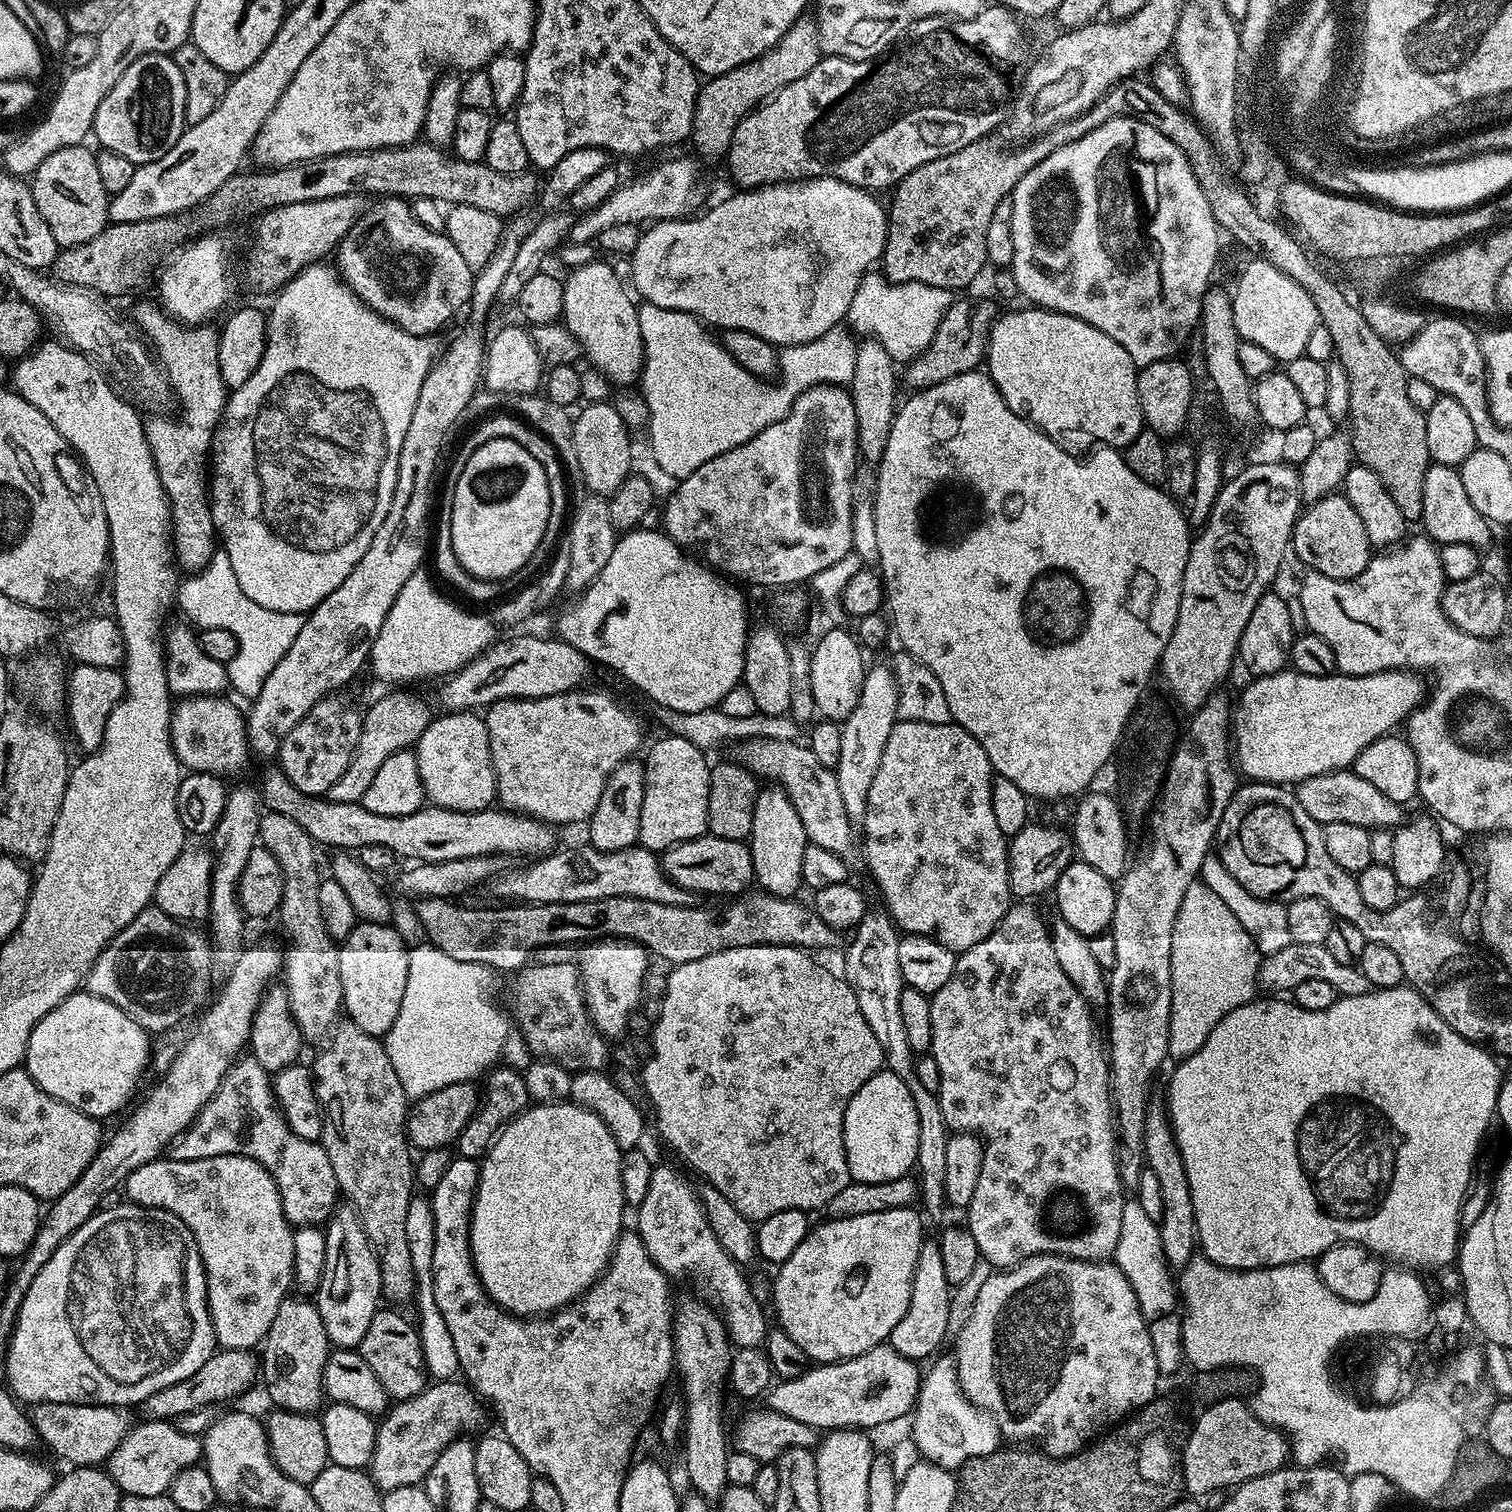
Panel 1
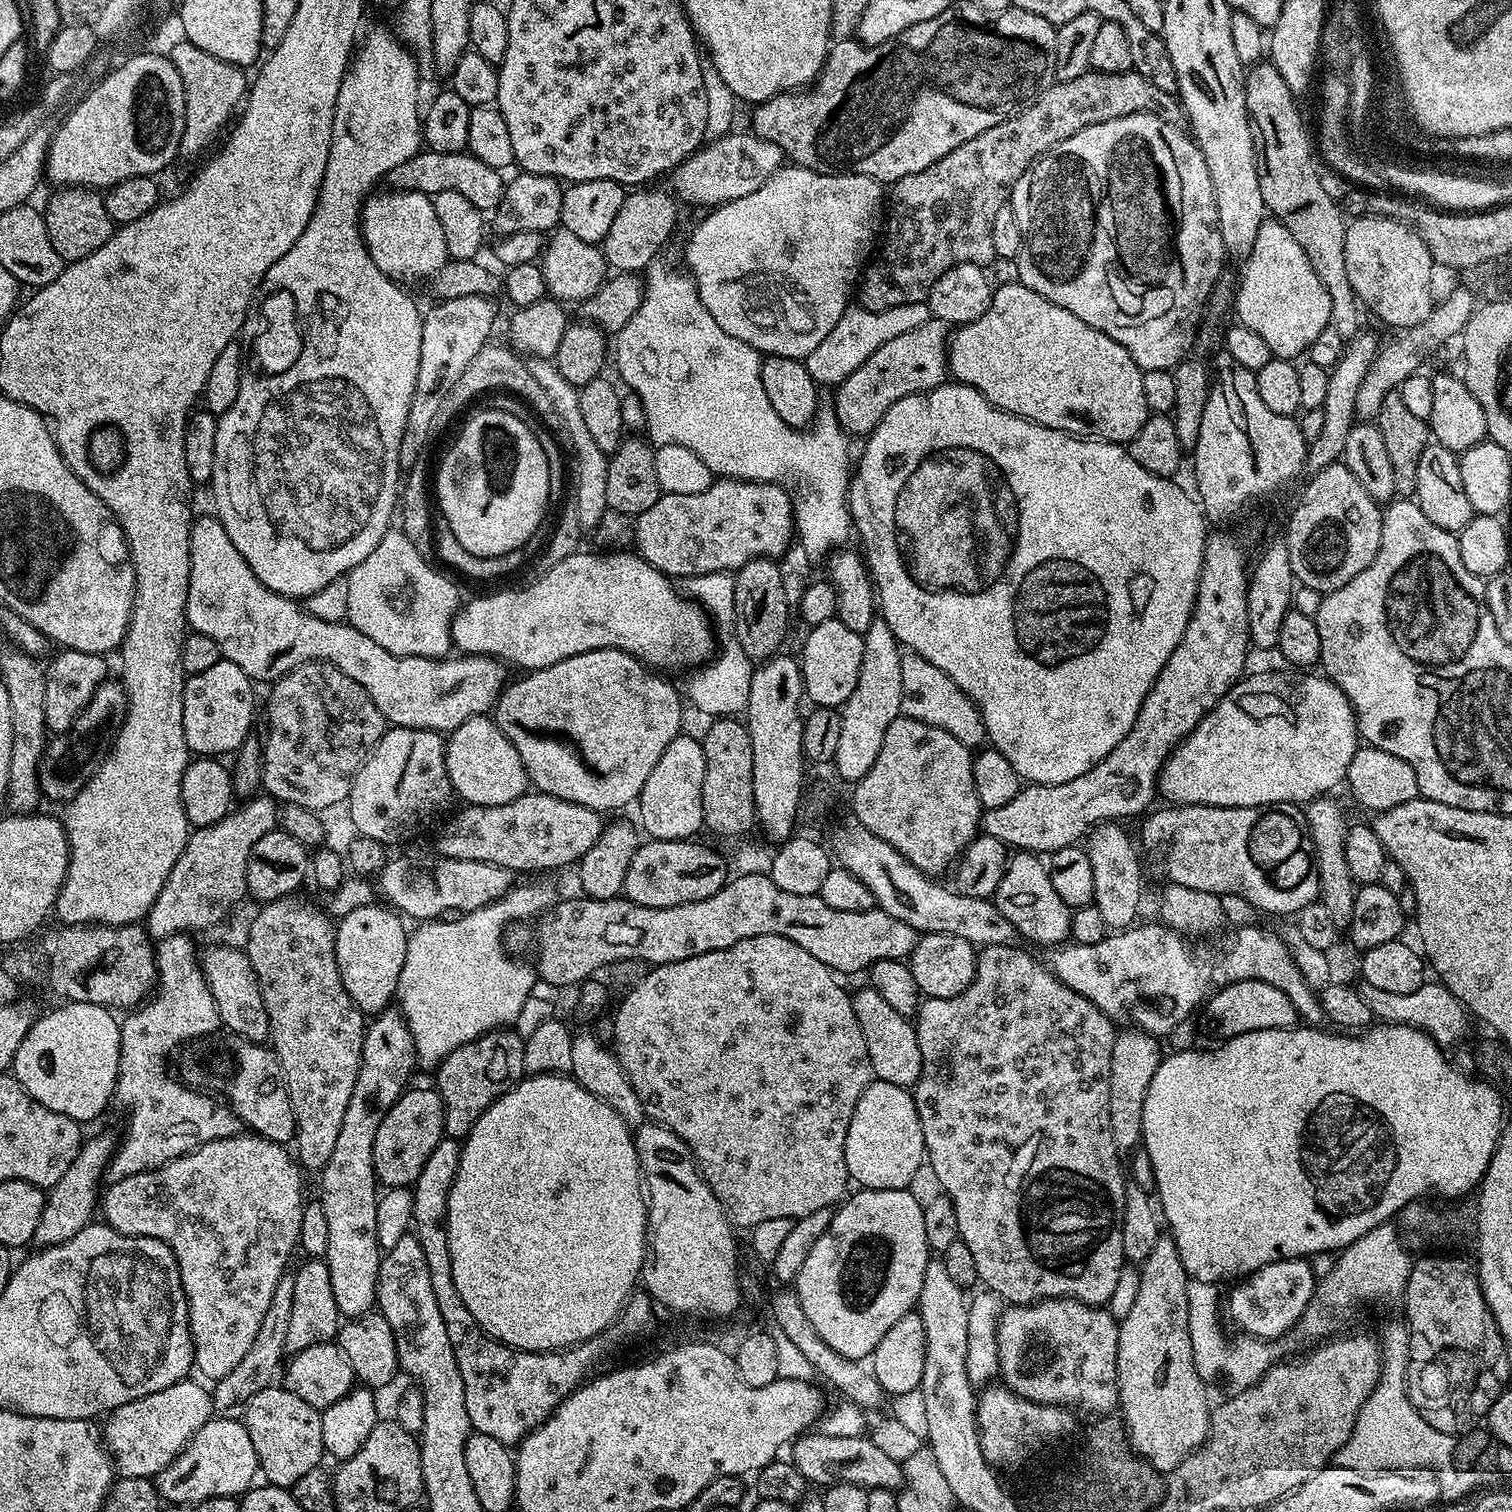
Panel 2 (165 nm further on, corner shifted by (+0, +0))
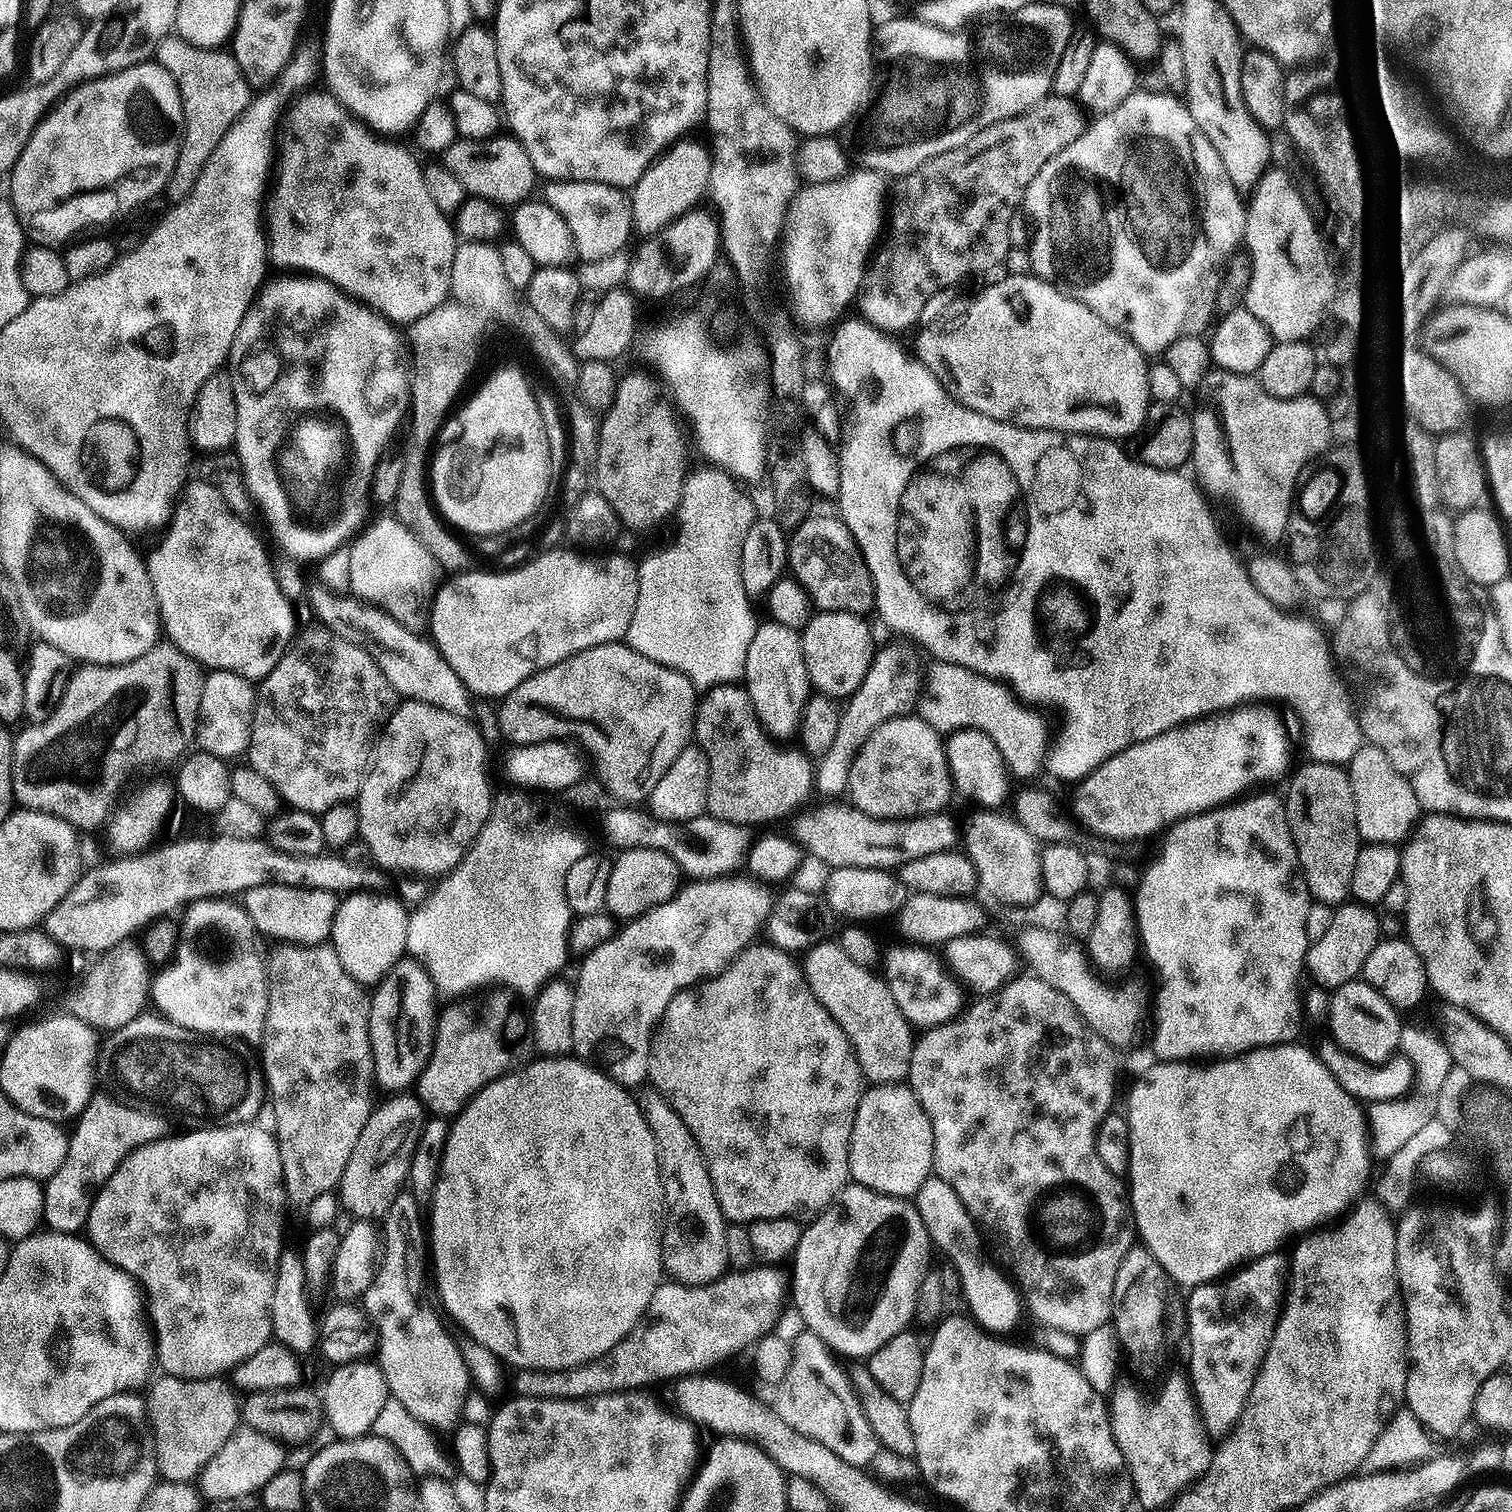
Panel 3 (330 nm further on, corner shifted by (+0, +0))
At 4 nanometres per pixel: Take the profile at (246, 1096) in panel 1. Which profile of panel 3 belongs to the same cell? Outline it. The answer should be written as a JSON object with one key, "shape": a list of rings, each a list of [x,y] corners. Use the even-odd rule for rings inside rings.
{"shape":[[[100,1090],[88,1099],[87,1106],[75,1117],[72,1126],[66,1158],[44,1184],[43,1223],[54,1232],[76,1234],[87,1225],[90,1206],[110,1174],[114,1174],[114,1170],[118,1170],[120,1163],[134,1150],[169,1135],[170,1124],[158,1112],[133,1108]]]}

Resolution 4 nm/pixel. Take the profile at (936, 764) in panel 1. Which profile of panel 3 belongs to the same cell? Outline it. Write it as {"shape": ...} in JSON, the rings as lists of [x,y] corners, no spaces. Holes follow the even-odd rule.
{"shape":[[[918,714],[895,716],[882,722],[858,750],[850,766],[847,795],[858,810],[879,820],[903,820],[909,816],[925,816],[927,812],[947,809],[948,799],[954,796],[952,776],[948,773],[948,759],[944,753],[945,737]]]}

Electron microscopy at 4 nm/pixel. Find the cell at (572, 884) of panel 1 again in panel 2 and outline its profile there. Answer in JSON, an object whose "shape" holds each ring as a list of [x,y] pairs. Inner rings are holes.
{"shape":[[[445,856],[436,858],[433,864],[389,859],[388,865],[378,873],[379,880],[379,893],[381,890],[389,900],[385,901],[397,913],[405,917],[413,916],[416,922],[432,922],[445,914],[463,914],[484,908],[502,899],[514,886],[514,874],[508,868],[490,862],[474,862]]]}

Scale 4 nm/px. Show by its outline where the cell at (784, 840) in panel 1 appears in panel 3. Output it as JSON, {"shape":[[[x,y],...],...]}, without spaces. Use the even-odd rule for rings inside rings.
{"shape":[[[769,619],[767,623],[757,623],[754,638],[750,638],[742,684],[748,689],[750,702],[768,736],[795,737],[800,726],[800,715],[810,695],[800,632],[790,626],[782,626],[774,619]]]}

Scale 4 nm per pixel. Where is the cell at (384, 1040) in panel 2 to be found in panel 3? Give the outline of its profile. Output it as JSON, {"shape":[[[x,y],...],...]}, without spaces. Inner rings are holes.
{"shape":[[[411,958],[399,960],[391,970],[375,985],[368,1005],[368,1029],[370,1046],[374,1058],[375,1083],[385,1088],[385,1093],[400,1094],[411,1089],[420,1078],[420,1072],[432,1053],[432,1040],[436,1037],[436,1017],[438,1015],[438,993],[430,974]]]}

